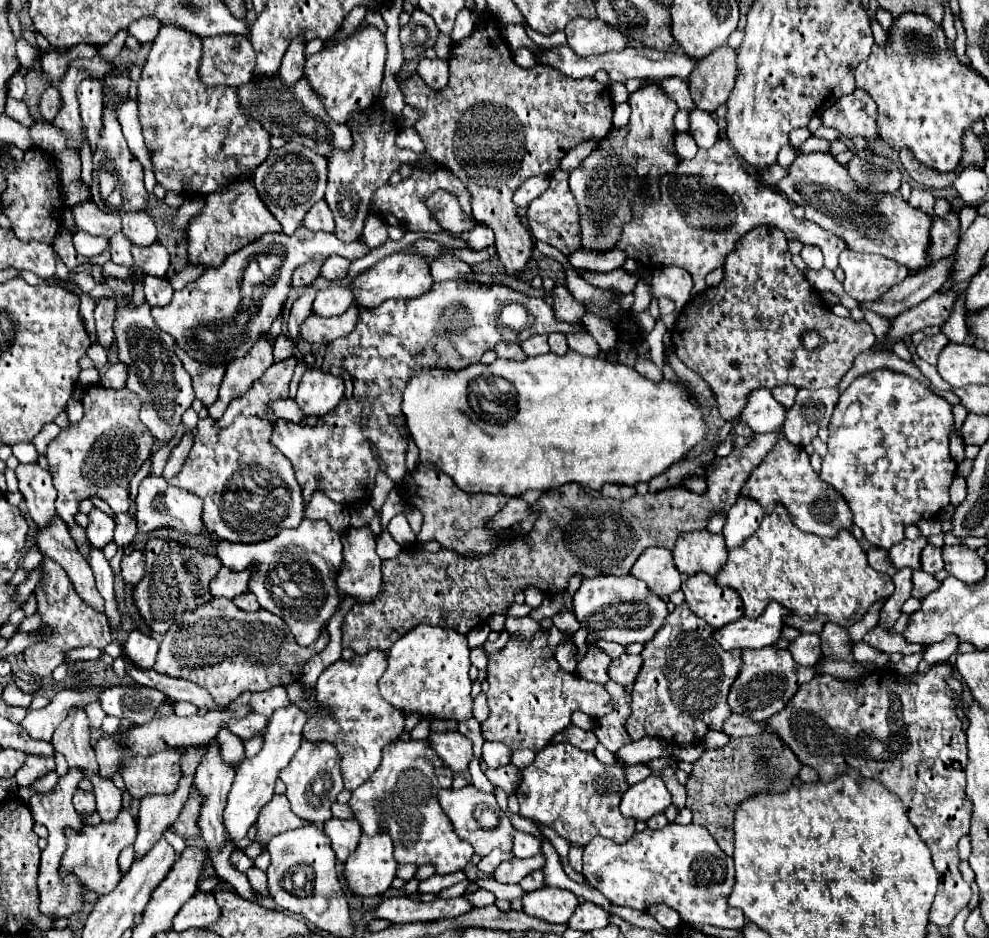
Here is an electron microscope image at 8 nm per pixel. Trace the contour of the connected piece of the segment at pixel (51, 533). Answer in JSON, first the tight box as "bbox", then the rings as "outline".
{"bbox":[36,517,104,613],"outline":[[[60,517],[52,519],[52,525],[38,531],[36,543],[44,557],[54,559],[64,567],[70,581],[74,583],[76,593],[96,611],[104,613],[104,599],[100,599],[96,591],[96,583],[92,579],[92,569],[88,567],[88,561],[80,551],[76,551],[76,541],[72,539],[66,523]]]}

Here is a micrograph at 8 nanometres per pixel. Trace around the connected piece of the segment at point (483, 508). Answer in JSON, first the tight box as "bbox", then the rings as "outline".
{"bbox":[400,465,508,557],"outline":[[[418,465],[414,471],[408,471],[400,489],[404,499],[416,509],[420,509],[424,515],[422,531],[418,533],[418,539],[422,543],[438,541],[442,547],[470,557],[490,553],[500,545],[500,541],[496,541],[496,533],[484,533],[484,521],[496,515],[506,505],[508,499],[504,495],[466,493],[458,489],[458,485],[448,475],[442,475],[440,471],[428,469],[424,465]]]}

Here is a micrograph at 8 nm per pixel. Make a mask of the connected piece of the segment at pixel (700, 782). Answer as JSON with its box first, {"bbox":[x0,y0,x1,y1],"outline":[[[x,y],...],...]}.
{"bbox":[686,735,802,855],"outline":[[[756,735],[732,739],[726,747],[708,749],[694,763],[694,771],[688,777],[686,807],[692,811],[692,823],[704,825],[726,855],[734,851],[734,809],[740,801],[762,791],[786,791],[798,775],[802,763],[798,757],[774,735]]]}

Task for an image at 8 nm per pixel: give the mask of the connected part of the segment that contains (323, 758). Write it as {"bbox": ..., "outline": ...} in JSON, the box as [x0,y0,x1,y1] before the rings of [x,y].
{"bbox":[280,741,342,825],"outline":[[[302,741],[300,749],[296,751],[296,755],[288,763],[288,767],[284,767],[280,771],[280,779],[286,785],[286,797],[296,815],[300,815],[302,819],[308,819],[316,825],[322,825],[328,819],[332,819],[330,805],[336,801],[336,795],[342,791],[340,757],[338,757],[334,745]]]}

